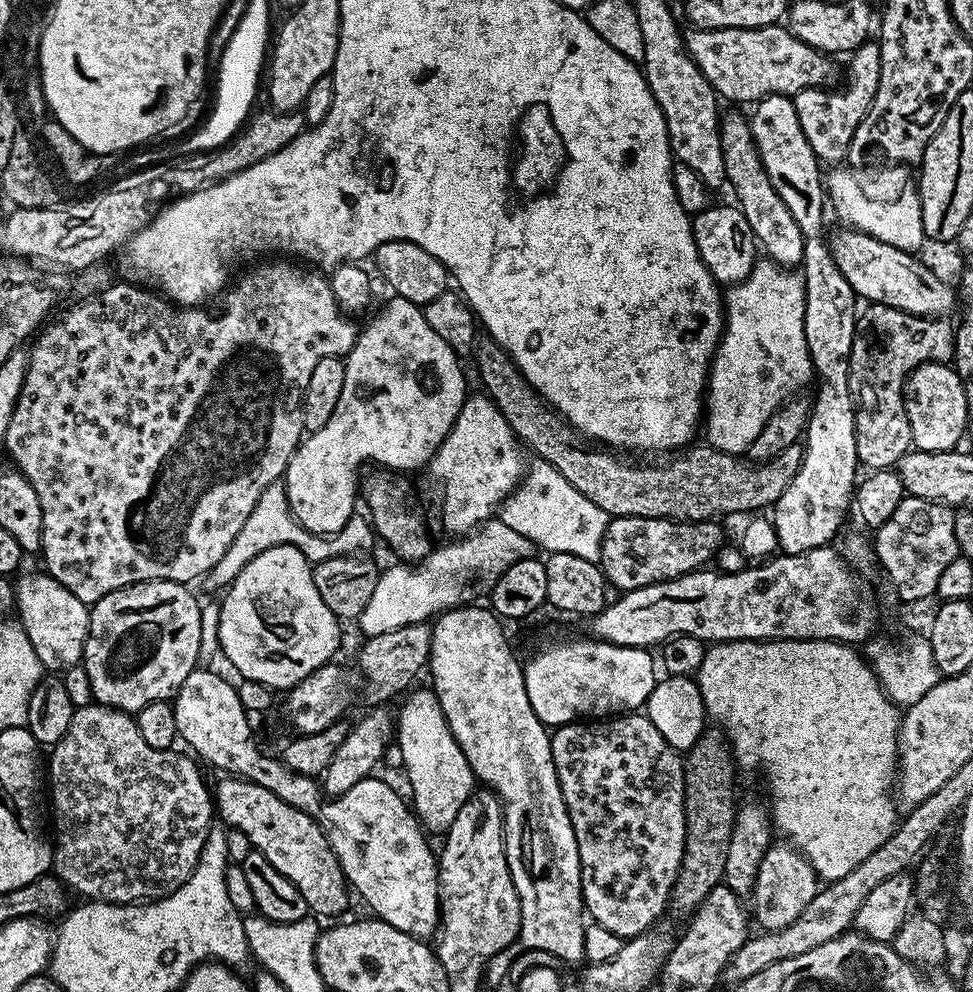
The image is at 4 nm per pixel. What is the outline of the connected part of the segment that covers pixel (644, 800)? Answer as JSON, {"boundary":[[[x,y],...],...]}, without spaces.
{"boundary":[[[616,714],[611,718],[592,718],[587,722],[561,724],[551,733],[551,738],[552,757],[562,790],[562,798],[566,802],[566,810],[570,814],[570,822],[574,826],[574,838],[578,842],[581,894],[584,898],[587,915],[595,923],[610,930],[612,934],[623,938],[641,936],[659,921],[656,919],[660,915],[665,915],[672,887],[678,878],[678,870],[682,866],[682,854],[686,842],[686,810],[684,809],[684,760],[681,753],[666,742],[666,738],[658,730],[658,726],[654,726],[654,722],[644,714]]]}

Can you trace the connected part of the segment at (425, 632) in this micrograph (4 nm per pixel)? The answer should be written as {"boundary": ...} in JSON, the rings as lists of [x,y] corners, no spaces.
{"boundary":[[[411,622],[391,629],[389,633],[367,637],[363,642],[360,672],[364,675],[364,700],[368,706],[384,706],[399,692],[407,693],[413,687],[411,684],[415,682],[416,675],[427,669],[432,629],[427,623]]]}

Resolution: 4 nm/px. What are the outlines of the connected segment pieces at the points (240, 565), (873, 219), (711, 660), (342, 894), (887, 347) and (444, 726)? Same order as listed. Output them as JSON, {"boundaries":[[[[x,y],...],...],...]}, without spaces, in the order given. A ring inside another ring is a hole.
{"boundaries":[[[[277,482],[266,486],[266,490],[262,490],[262,498],[258,498],[254,510],[250,510],[250,518],[246,518],[246,522],[242,522],[242,530],[238,530],[238,534],[234,538],[234,542],[230,542],[226,554],[222,554],[222,558],[218,558],[216,565],[209,570],[206,583],[212,588],[227,589],[228,585],[232,583],[232,579],[258,554],[262,554],[262,550],[270,550],[274,546],[293,544],[295,548],[302,550],[302,554],[307,558],[309,564],[315,566],[330,558],[363,553],[365,551],[363,548],[370,547],[372,540],[374,541],[374,529],[369,517],[364,514],[352,515],[346,522],[346,526],[335,536],[319,536],[306,530],[292,516],[283,483]]],[[[836,166],[826,176],[826,192],[830,197],[830,208],[836,211],[841,225],[856,228],[860,232],[878,238],[878,242],[886,242],[890,246],[898,246],[903,252],[919,253],[920,247],[926,244],[924,227],[922,226],[922,206],[920,193],[904,196],[900,204],[872,204],[873,198],[860,196],[860,188],[856,188],[856,180],[852,176],[844,176],[844,166]]],[[[733,640],[731,642],[716,642],[705,651],[704,661],[700,663],[698,669],[698,683],[700,686],[700,697],[704,699],[707,715],[709,717],[717,716],[717,718],[721,720],[719,723],[722,725],[724,732],[727,733],[727,739],[731,747],[732,755],[735,757],[735,763],[739,765],[741,769],[753,768],[754,771],[761,772],[761,774],[764,775],[764,780],[768,783],[769,798],[767,797],[767,799],[770,801],[770,811],[772,813],[772,823],[775,831],[779,833],[779,835],[781,832],[781,834],[784,835],[781,837],[786,838],[787,843],[800,850],[801,854],[810,862],[810,866],[814,869],[817,877],[819,877],[821,881],[831,882],[845,878],[846,875],[850,874],[850,872],[859,866],[860,863],[866,861],[866,858],[869,858],[870,854],[874,853],[874,850],[878,850],[878,848],[892,836],[898,823],[898,815],[896,816],[897,801],[894,799],[894,796],[894,801],[892,801],[892,796],[888,791],[890,791],[891,788],[893,791],[894,777],[898,772],[898,733],[900,731],[902,712],[901,709],[889,699],[889,696],[884,691],[883,685],[877,680],[872,665],[864,659],[863,655],[861,655],[855,647],[834,640],[765,640],[763,642],[754,640]]],[[[220,778],[214,784],[214,808],[219,819],[229,829],[246,834],[249,845],[260,852],[306,898],[309,909],[317,917],[336,916],[348,908],[349,885],[345,881],[342,866],[336,857],[327,834],[308,812],[287,805],[270,790],[241,778]]],[[[869,303],[868,308],[856,317],[856,333],[852,347],[852,378],[854,399],[858,405],[856,413],[856,449],[860,464],[868,470],[888,470],[899,465],[907,452],[913,451],[910,418],[904,408],[904,386],[908,375],[919,364],[948,364],[956,355],[956,333],[953,325],[944,318],[915,316],[899,312],[885,304]]],[[[431,690],[415,692],[401,706],[400,716],[398,712],[398,743],[402,748],[407,771],[424,772],[424,776],[417,778],[416,789],[412,792],[412,798],[410,797],[414,812],[429,833],[443,834],[452,825],[454,818],[458,818],[458,810],[462,810],[465,802],[472,797],[474,784],[471,779],[448,781],[444,776],[436,777],[436,772],[450,771],[452,763],[458,760],[456,739],[452,737],[448,723],[444,721],[436,693]]]]}

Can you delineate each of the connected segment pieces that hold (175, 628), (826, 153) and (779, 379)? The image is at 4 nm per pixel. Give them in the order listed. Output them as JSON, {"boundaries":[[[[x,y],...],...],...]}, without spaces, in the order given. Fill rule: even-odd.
{"boundaries":[[[[147,580],[145,584],[131,584],[128,588],[114,590],[91,605],[82,665],[89,675],[95,703],[135,714],[142,710],[142,706],[150,706],[150,702],[173,699],[186,676],[198,668],[196,659],[202,656],[202,604],[192,597],[190,589],[173,580]]],[[[865,42],[854,52],[851,53],[852,61],[848,64],[848,85],[841,92],[827,92],[827,87],[807,88],[796,93],[794,99],[798,110],[798,122],[802,122],[802,132],[806,134],[806,142],[814,150],[816,159],[828,166],[836,166],[841,163],[848,155],[848,147],[854,132],[858,129],[858,124],[862,122],[871,102],[878,90],[880,76],[880,46],[876,42]]],[[[757,259],[752,273],[726,292],[724,327],[706,385],[707,443],[719,452],[747,453],[777,408],[813,376],[804,329],[803,275],[774,260]]]]}

